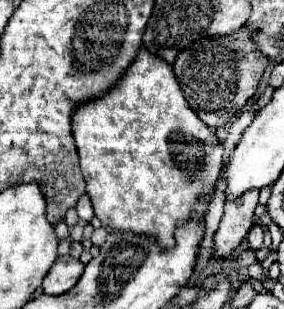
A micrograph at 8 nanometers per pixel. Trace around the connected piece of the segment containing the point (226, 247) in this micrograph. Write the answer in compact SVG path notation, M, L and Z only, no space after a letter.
M250 191L250 195L242 195L242 199L234 199L234 203L226 203L222 223L214 235L212 255L216 259L232 257L238 249L240 241L246 239L252 221L254 209L258 205L258 191Z

